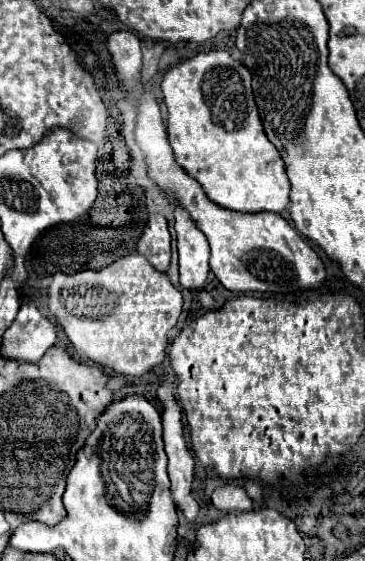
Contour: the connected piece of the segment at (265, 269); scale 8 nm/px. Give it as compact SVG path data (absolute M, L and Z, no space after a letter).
M114 31L106 39L108 53L112 55L112 65L118 77L118 83L126 95L136 99L136 127L134 137L138 147L142 149L148 165L148 177L158 185L158 189L164 193L166 199L182 205L198 229L206 235L212 257L210 257L210 269L218 277L218 281L234 291L234 293L246 293L246 291L258 291L258 293L284 293L294 289L312 289L318 287L324 277L324 263L318 257L318 253L304 241L304 237L278 213L240 213L240 211L228 211L224 207L218 207L214 201L206 199L206 193L202 191L202 185L186 175L182 167L174 161L172 147L168 143L166 125L160 113L160 105L150 89L142 83L142 53L140 53L140 39L130 31Z

